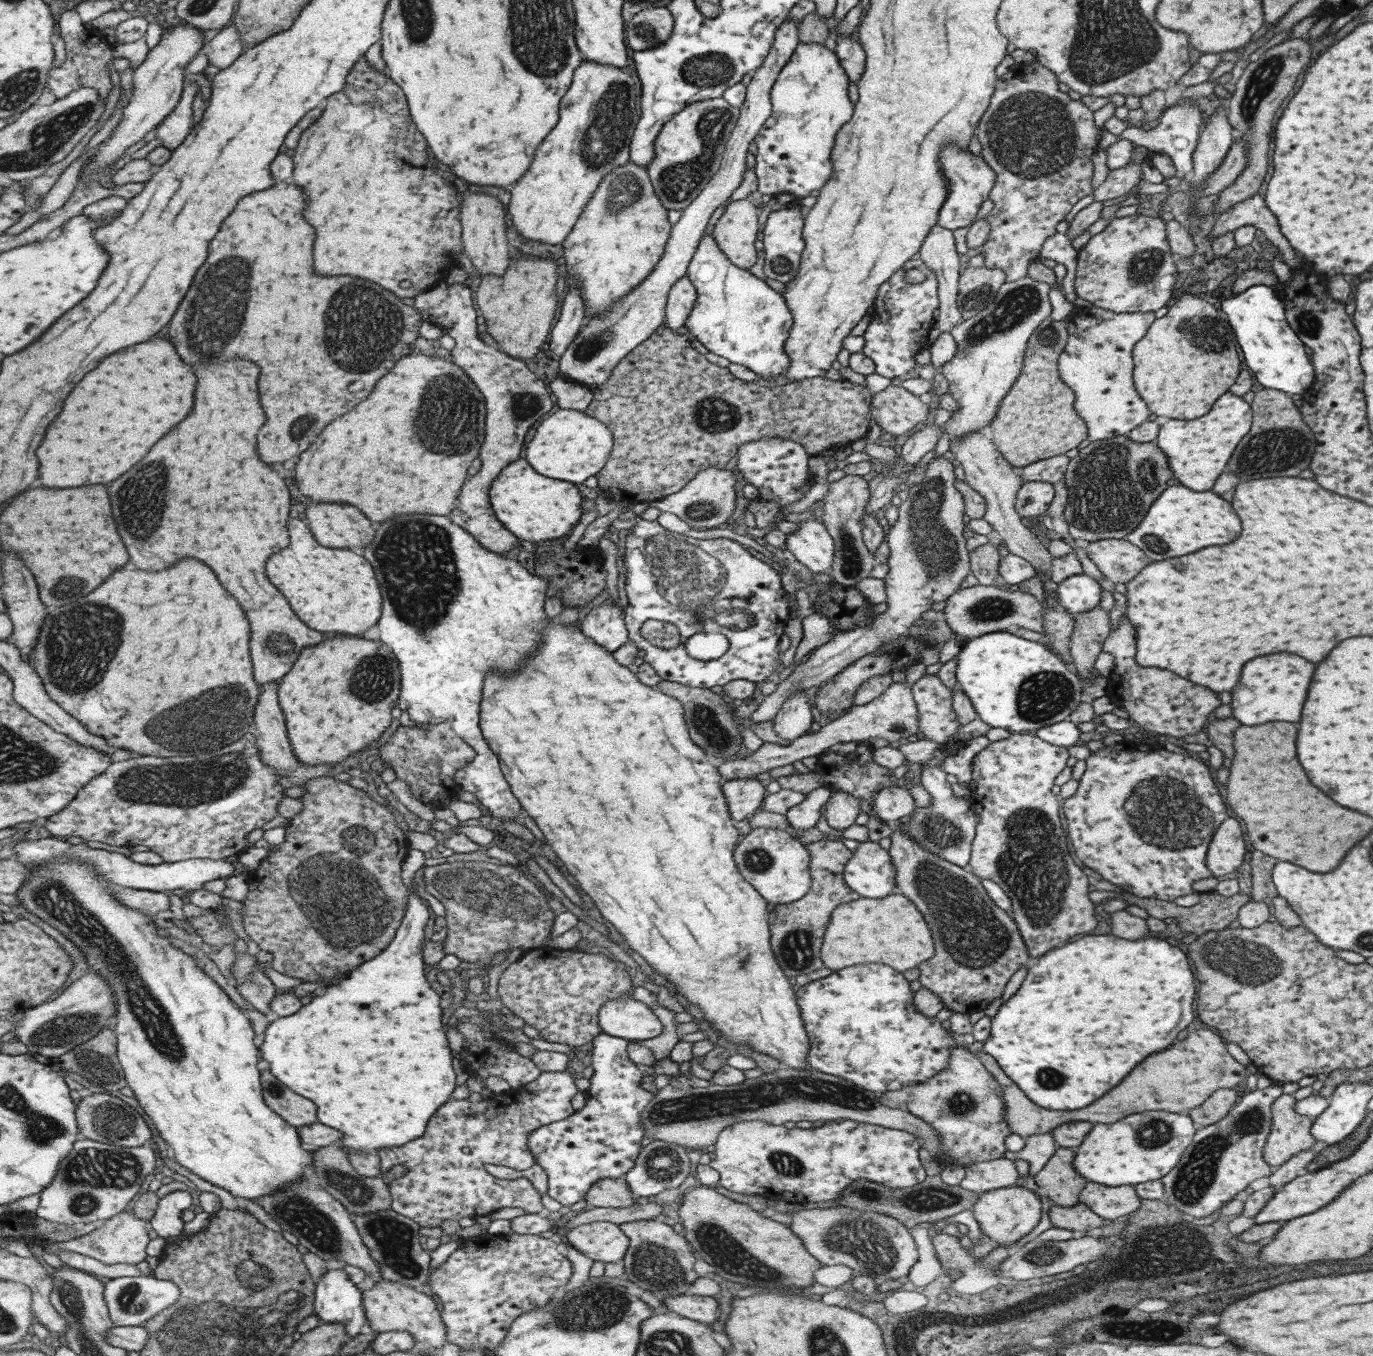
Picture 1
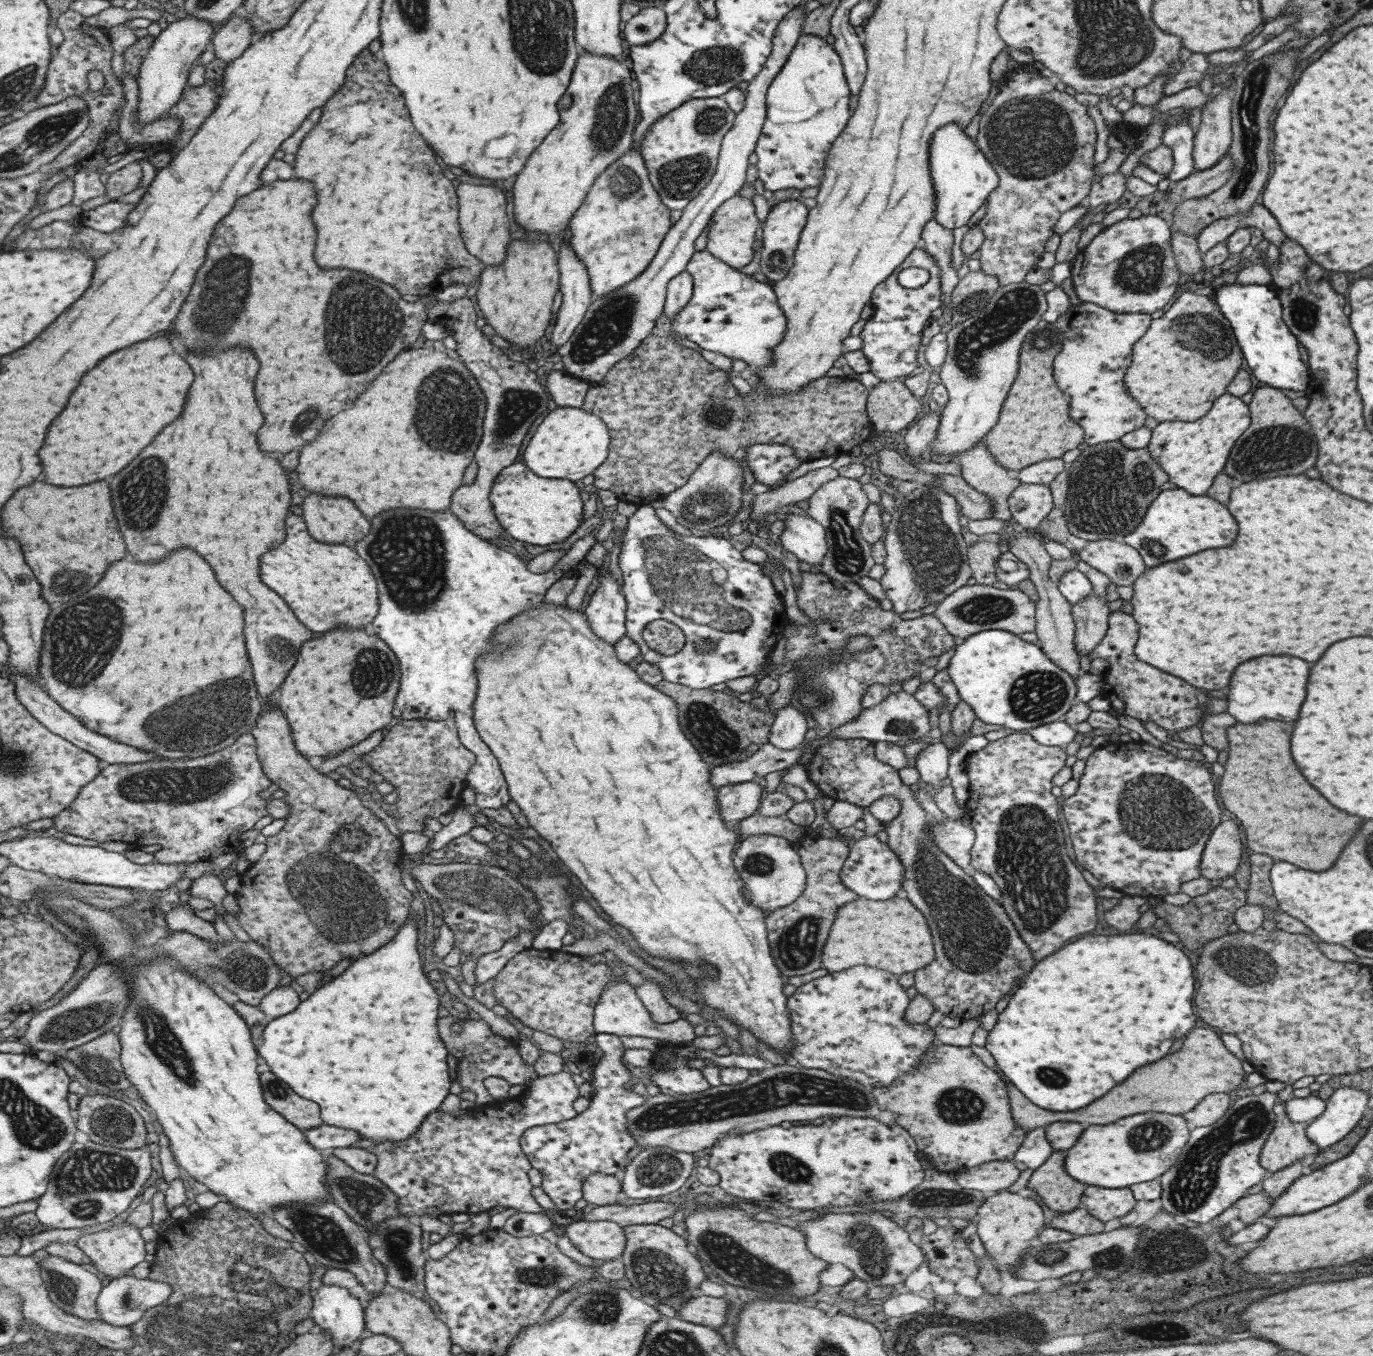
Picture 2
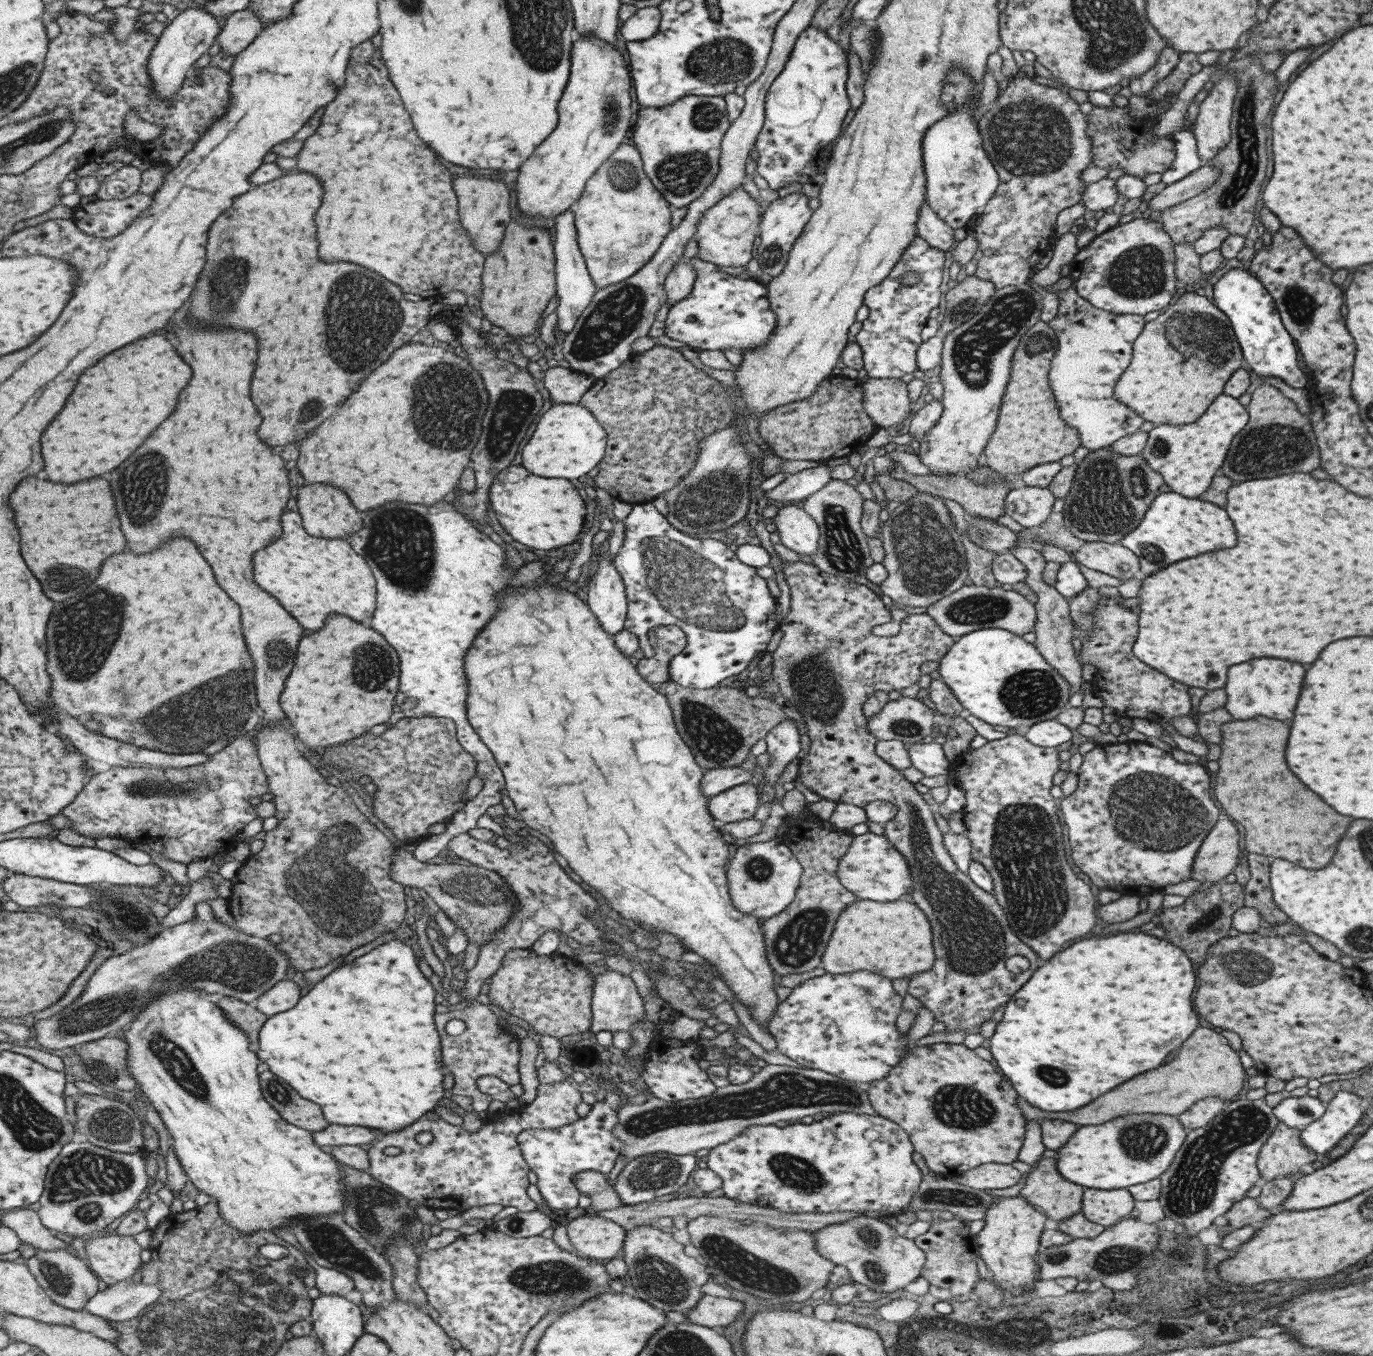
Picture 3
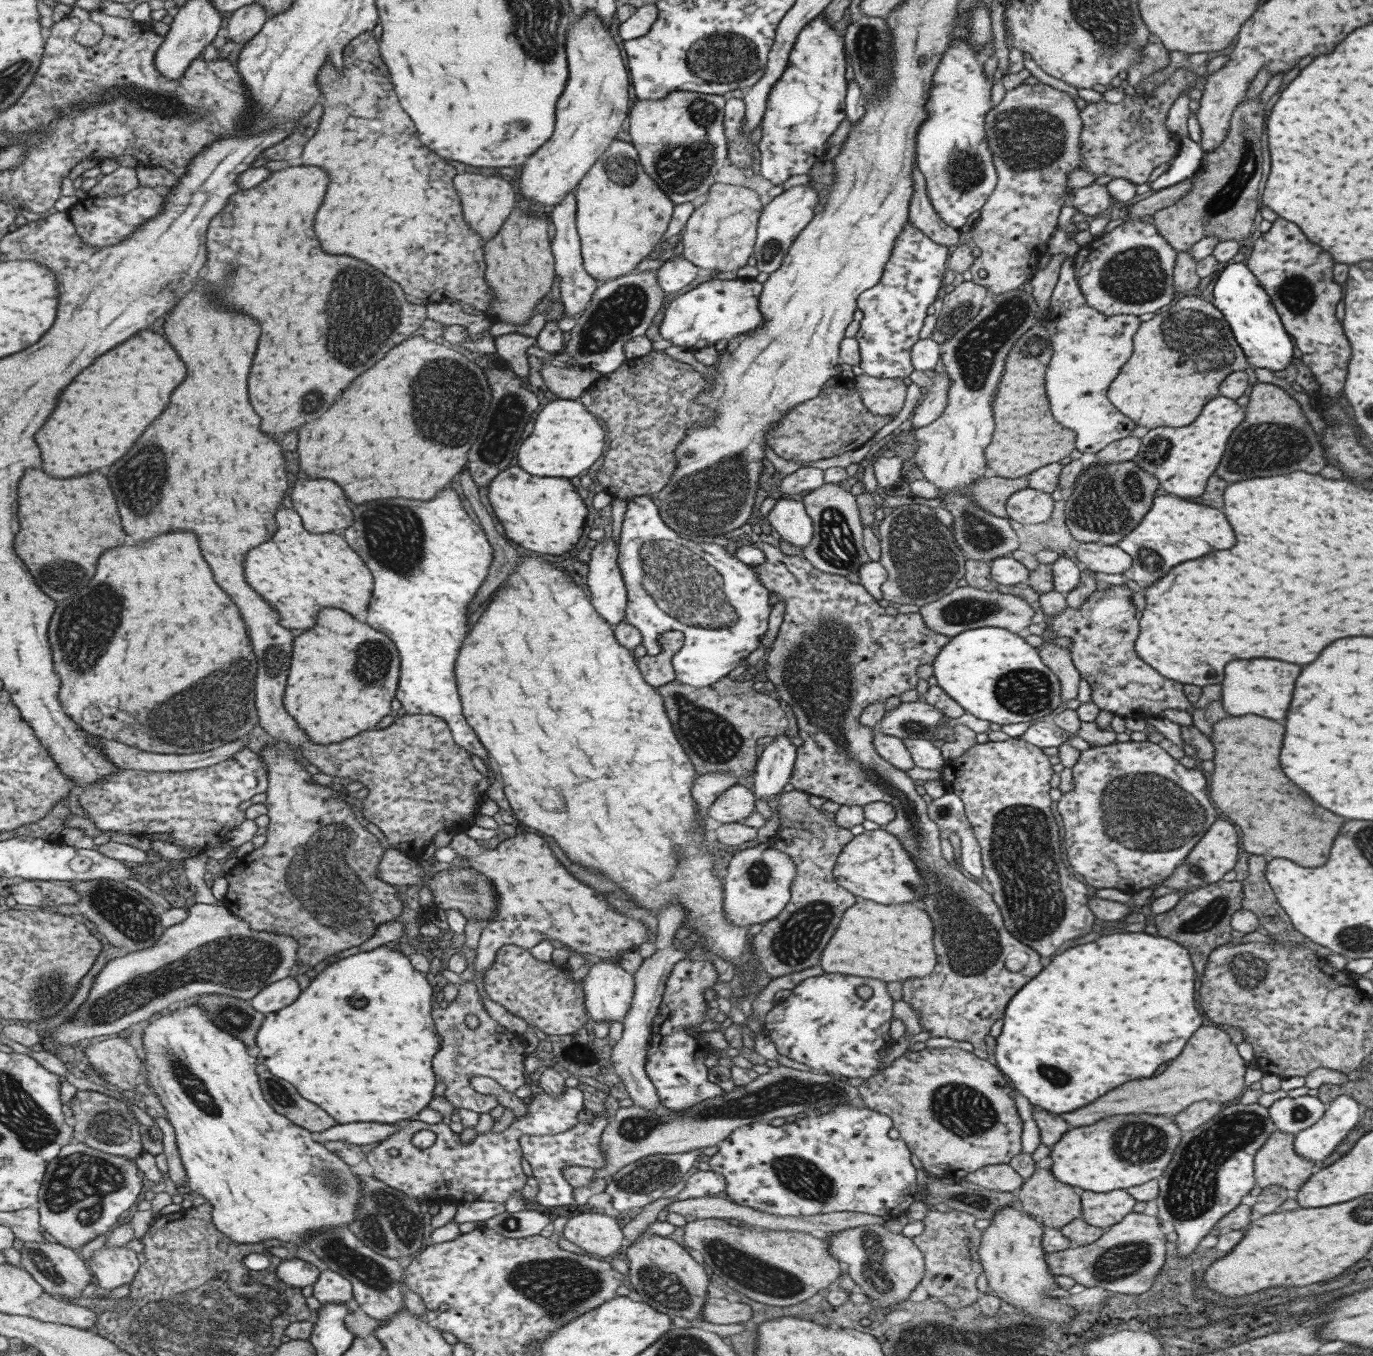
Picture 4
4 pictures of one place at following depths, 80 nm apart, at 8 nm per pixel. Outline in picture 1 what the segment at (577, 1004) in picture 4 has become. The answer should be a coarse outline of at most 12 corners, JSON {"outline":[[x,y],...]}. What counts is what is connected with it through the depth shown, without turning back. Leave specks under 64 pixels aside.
{"outline":[[541,946],[499,976],[543,1040],[588,1046],[604,1002],[631,997],[605,955]]}

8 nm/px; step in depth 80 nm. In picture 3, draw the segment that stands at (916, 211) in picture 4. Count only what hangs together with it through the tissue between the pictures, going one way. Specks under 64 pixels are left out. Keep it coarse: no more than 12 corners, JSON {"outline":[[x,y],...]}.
{"outline":[[929,205],[917,211],[916,235],[929,246],[947,252],[953,229]]}

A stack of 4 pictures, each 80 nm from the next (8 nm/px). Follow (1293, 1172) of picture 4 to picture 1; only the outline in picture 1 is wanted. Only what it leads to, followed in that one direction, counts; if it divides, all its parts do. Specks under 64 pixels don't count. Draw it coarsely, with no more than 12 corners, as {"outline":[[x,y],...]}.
{"outline":[[1291,1094],[1272,1102],[1262,1150],[1279,1166],[1316,1142]]}

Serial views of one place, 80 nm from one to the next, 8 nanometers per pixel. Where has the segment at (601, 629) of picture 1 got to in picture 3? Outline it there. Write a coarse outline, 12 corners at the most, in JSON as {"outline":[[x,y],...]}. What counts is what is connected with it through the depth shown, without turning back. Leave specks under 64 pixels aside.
{"outline":[[605,545],[585,602],[613,636],[624,628],[624,584]]}

